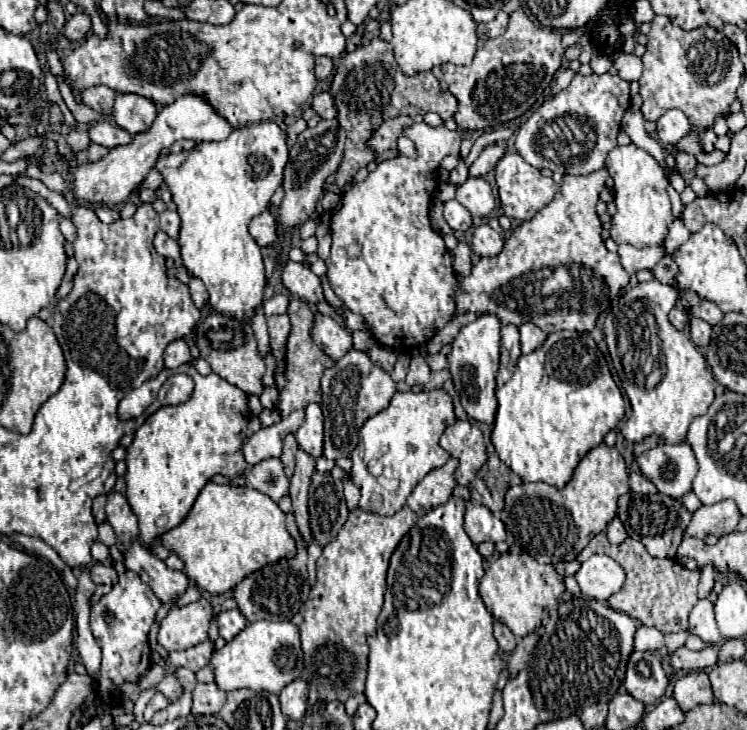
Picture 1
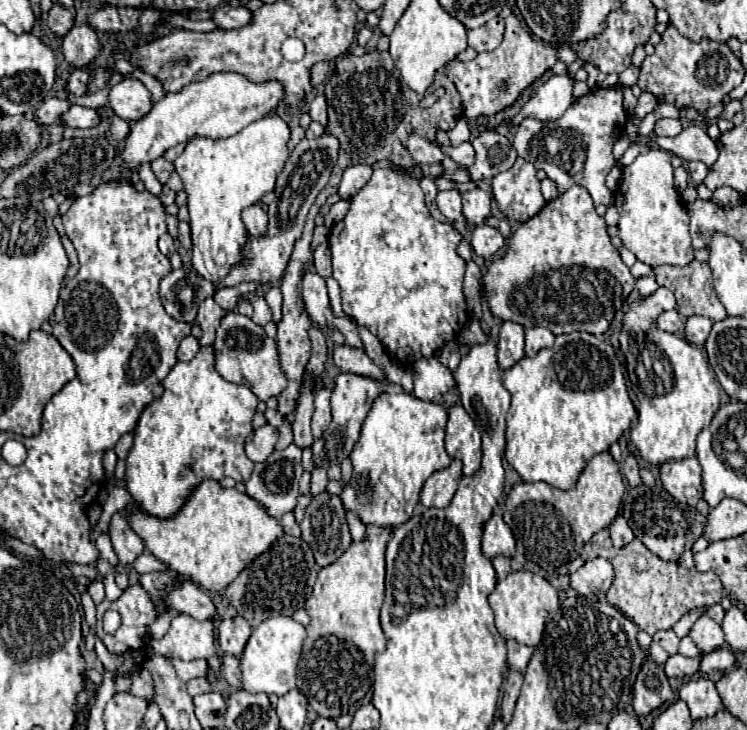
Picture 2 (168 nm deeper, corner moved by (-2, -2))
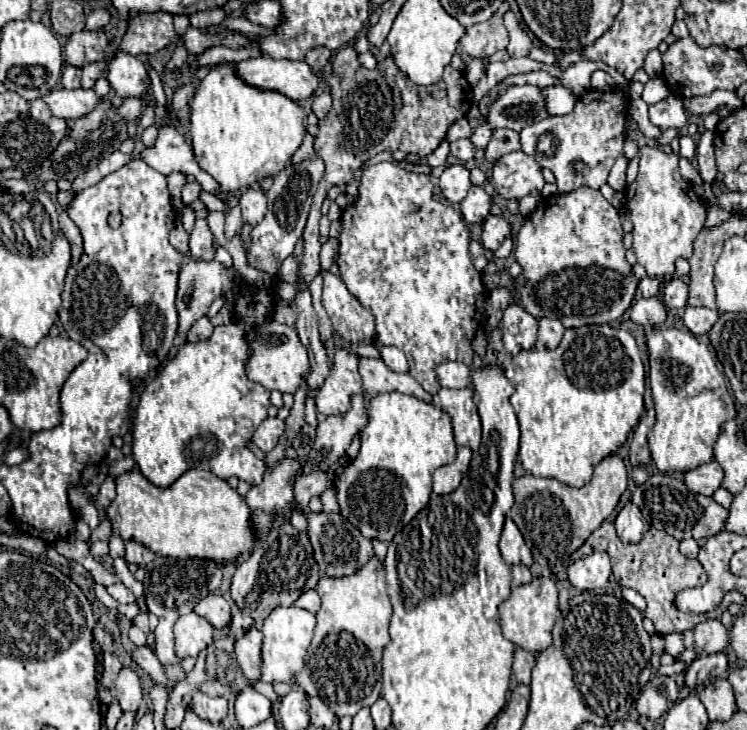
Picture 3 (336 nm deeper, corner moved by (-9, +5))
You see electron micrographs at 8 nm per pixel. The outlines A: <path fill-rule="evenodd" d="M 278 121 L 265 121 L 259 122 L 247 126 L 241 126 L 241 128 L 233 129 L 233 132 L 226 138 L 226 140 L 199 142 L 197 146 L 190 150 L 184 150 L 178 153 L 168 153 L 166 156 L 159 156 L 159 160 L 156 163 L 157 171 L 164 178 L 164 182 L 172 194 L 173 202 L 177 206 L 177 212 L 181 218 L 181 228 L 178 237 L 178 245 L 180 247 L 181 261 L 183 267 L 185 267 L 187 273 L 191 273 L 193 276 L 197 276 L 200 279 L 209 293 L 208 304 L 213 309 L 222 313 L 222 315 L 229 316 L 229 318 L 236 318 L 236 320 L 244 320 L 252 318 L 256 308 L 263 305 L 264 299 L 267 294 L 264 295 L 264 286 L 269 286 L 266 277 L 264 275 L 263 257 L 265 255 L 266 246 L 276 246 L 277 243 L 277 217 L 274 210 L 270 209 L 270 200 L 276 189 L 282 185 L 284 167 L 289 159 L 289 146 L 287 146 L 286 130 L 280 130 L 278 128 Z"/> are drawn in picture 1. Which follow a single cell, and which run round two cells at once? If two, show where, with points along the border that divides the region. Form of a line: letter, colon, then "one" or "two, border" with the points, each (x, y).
A: two, border (269, 209), (266, 208), (256, 215), (247, 225), (251, 237), (264, 250)

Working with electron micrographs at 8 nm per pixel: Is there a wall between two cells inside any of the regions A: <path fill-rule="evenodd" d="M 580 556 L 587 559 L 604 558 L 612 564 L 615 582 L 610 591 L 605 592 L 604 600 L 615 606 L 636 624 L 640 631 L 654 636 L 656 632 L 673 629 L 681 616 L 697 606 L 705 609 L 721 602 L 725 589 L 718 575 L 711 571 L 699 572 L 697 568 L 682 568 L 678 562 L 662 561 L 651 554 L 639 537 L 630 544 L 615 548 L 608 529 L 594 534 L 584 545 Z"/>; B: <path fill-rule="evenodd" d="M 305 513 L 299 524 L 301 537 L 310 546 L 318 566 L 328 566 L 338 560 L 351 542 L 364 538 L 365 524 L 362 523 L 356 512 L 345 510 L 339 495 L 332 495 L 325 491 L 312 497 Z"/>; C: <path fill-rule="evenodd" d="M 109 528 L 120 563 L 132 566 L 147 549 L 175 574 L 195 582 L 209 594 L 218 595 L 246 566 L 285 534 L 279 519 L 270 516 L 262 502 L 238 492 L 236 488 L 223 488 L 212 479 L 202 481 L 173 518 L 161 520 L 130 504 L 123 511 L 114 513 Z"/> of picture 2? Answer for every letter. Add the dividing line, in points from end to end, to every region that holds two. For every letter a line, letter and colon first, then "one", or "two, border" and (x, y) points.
A: one
B: two, border (347, 511), (345, 520), (350, 537), (353, 540)
C: two, border (123, 511), (122, 513), (128, 520), (129, 526), (141, 539), (145, 548)

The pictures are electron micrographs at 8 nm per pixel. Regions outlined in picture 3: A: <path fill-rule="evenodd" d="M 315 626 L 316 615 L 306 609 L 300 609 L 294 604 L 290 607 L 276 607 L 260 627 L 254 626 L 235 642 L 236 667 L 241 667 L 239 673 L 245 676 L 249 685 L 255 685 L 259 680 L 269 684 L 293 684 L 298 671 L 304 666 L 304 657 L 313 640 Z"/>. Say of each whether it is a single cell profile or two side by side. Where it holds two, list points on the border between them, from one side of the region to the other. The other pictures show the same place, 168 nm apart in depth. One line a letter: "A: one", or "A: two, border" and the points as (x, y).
A: two, border (260, 626), (261, 653), (261, 679)

